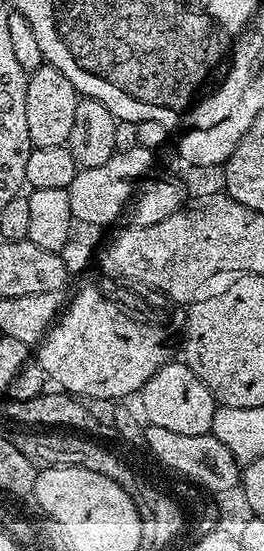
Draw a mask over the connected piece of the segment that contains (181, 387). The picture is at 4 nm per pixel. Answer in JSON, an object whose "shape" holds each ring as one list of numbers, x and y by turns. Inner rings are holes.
{"shape":[[171,361,165,363,159,371,142,386,140,400,142,399,141,414,146,414,145,422,151,427,169,429,171,433,188,433,189,435,209,435,212,417,216,410,214,394,192,373,192,369,184,361]]}

